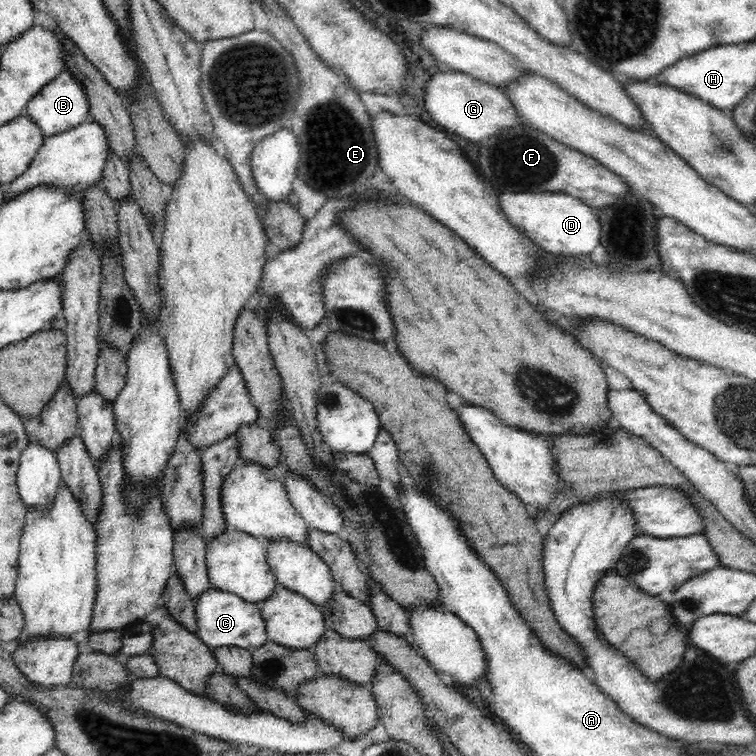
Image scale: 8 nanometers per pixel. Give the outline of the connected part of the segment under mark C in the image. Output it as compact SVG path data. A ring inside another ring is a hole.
M212 588L205 590L195 602L196 633L200 641L211 650L233 645L254 650L266 643L265 621L261 616L261 608L258 604L246 601L232 592Z

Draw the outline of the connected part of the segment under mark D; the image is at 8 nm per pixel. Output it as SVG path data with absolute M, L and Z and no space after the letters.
M506 192L500 196L500 208L504 216L516 230L533 243L538 244L543 252L550 255L580 256L589 255L590 252L600 246L601 230L600 221L597 218L597 209L590 208L582 200L562 192Z

